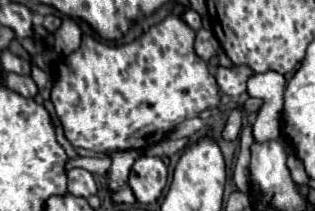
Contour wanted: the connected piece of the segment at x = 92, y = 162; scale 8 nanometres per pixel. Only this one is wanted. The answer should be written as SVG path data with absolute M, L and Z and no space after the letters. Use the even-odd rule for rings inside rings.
M74 157L74 159L68 159L65 166L66 171L74 169L74 167L82 167L90 173L106 177L108 169L110 169L110 157Z

